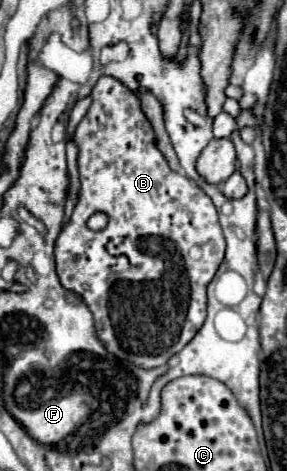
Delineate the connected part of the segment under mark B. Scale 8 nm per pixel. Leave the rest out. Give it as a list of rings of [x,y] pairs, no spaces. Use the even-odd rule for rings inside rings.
[[[101,77],[97,81],[97,85],[93,87],[91,93],[91,107],[87,111],[87,115],[81,119],[81,123],[77,125],[75,133],[73,133],[73,141],[79,149],[77,155],[77,167],[79,167],[79,179],[81,179],[81,193],[79,193],[79,201],[69,217],[69,221],[65,223],[65,227],[61,229],[57,241],[55,241],[55,261],[57,261],[57,275],[61,279],[61,285],[69,291],[75,291],[77,295],[83,297],[83,301],[87,303],[87,307],[91,309],[93,317],[95,317],[95,327],[97,327],[97,335],[103,341],[103,345],[107,347],[109,353],[113,353],[117,359],[121,361],[129,361],[135,363],[137,367],[161,367],[169,361],[171,355],[179,353],[191,339],[193,335],[201,329],[203,321],[205,321],[205,313],[207,313],[207,285],[209,281],[215,277],[223,255],[225,255],[225,239],[223,239],[223,231],[219,227],[219,217],[217,217],[217,209],[211,203],[211,199],[205,195],[205,191],[195,185],[189,177],[179,175],[175,171],[169,169],[167,159],[163,157],[163,153],[157,149],[155,145],[155,131],[147,119],[147,115],[141,111],[141,99],[139,95],[135,95],[127,85],[123,85],[121,81],[117,81],[115,77]],[[95,211],[103,211],[109,215],[109,223],[103,231],[91,231],[87,227],[87,219],[95,213]]]

